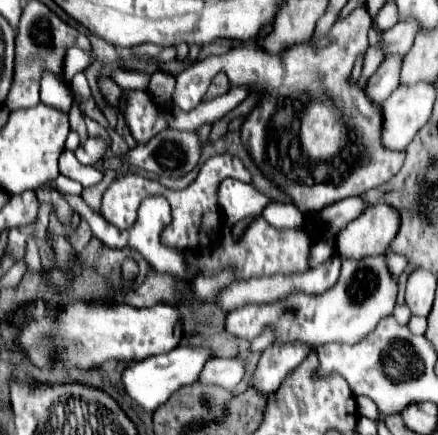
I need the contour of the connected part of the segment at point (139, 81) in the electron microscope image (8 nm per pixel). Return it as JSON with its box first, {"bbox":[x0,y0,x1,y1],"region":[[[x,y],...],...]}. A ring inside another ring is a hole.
{"bbox":[111,68,149,90],"region":[[[119,68],[119,72],[113,72],[111,78],[123,90],[147,90],[147,86],[149,86],[149,74],[147,72]]]}

